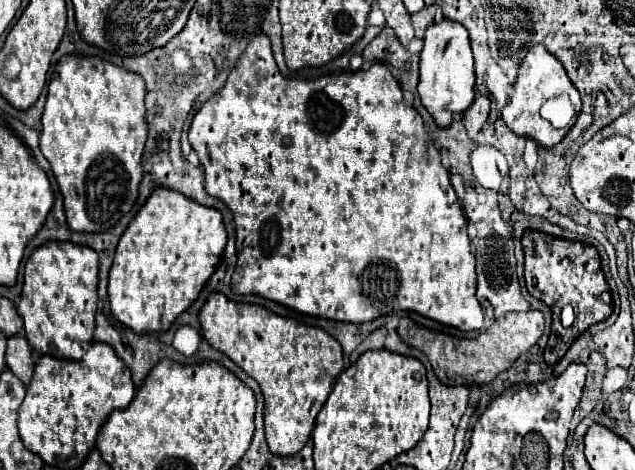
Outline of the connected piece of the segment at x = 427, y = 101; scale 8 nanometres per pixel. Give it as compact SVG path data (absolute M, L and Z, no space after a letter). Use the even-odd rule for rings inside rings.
M444 19L440 23L432 23L426 29L424 49L420 53L420 83L418 93L422 105L434 117L436 125L446 129L452 125L456 113L464 113L474 103L474 59L470 49L470 37L462 25L456 21Z

